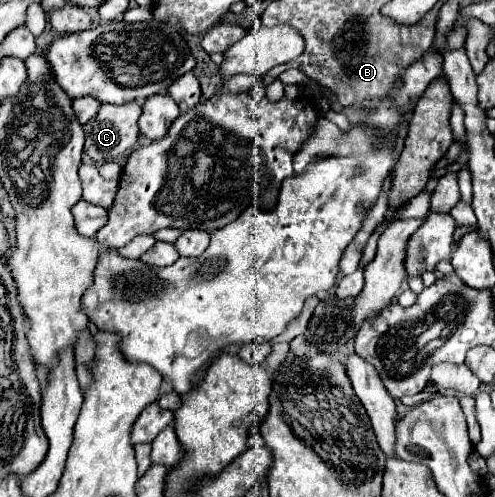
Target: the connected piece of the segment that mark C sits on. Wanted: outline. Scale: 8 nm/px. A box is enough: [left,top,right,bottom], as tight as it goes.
[84,103,142,163]

